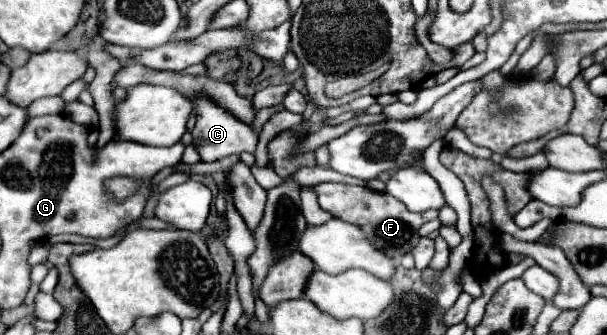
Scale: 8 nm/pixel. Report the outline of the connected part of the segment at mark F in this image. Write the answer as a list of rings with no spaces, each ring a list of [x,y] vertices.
[[[324,182],[324,184],[314,186],[314,190],[318,194],[318,204],[322,210],[330,212],[338,220],[346,220],[346,222],[358,226],[366,234],[368,242],[374,244],[374,248],[378,248],[380,252],[384,252],[386,256],[390,256],[394,260],[398,260],[404,254],[414,250],[418,240],[422,238],[418,234],[418,230],[424,222],[438,218],[436,210],[426,210],[426,212],[418,212],[418,214],[410,212],[394,196],[390,196],[386,192],[372,192],[366,186],[348,186],[348,184]]]

